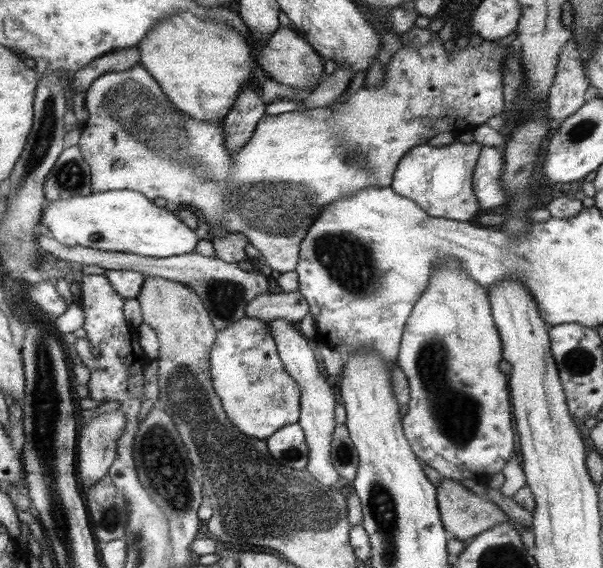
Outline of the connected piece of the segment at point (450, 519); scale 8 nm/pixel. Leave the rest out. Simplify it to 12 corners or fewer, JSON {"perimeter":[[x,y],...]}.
{"perimeter":[[456,480],[437,487],[441,520],[449,536],[469,543],[511,523],[524,547],[535,547],[531,527],[521,526],[491,500]]}

